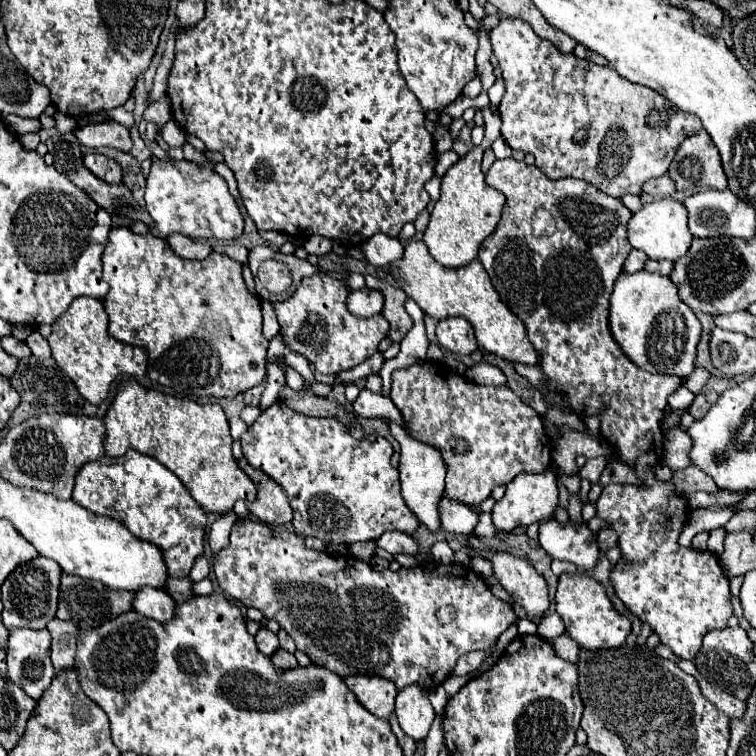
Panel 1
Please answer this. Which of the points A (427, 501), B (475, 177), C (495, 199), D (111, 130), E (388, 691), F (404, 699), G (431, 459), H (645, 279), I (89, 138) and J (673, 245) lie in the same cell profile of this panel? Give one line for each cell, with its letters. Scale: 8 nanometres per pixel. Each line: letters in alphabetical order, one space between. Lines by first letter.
A G
B C
D I
E
F
H
J

